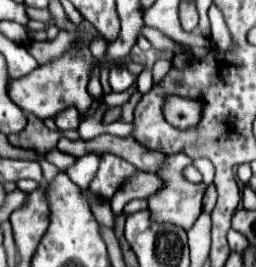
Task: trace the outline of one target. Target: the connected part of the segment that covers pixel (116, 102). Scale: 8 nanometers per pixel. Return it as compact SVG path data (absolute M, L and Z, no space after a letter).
M134 85L130 91L126 91L126 93L115 93L111 92L110 94L107 94L104 96L104 99L102 99L102 103L105 103L108 107L115 107L120 106L124 104L124 101L137 91L137 85Z

